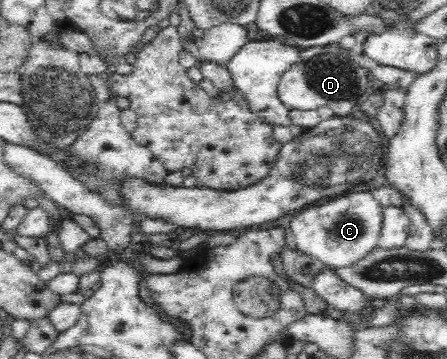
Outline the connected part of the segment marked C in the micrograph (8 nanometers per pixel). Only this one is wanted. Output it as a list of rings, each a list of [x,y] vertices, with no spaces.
[[[369,191],[342,193],[339,198],[329,198],[327,204],[311,206],[299,212],[291,220],[291,230],[296,249],[319,260],[330,269],[351,264],[365,258],[379,241],[379,230],[382,230],[384,216],[381,206],[371,198]]]

